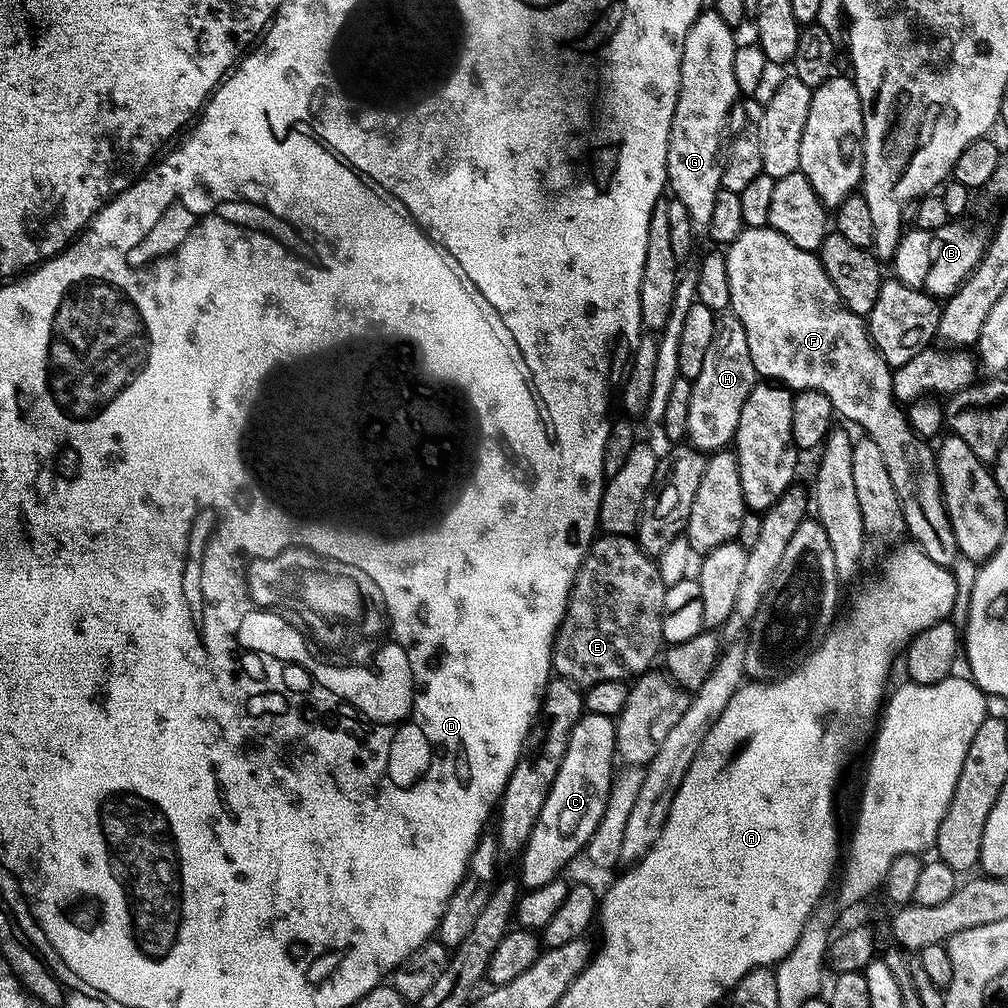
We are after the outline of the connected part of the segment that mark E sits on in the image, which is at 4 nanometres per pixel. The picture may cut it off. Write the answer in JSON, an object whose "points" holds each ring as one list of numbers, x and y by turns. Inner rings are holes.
{"points":[[604,534,593,539,592,547,584,558,584,565,580,567,580,575,572,586,568,609,556,634,556,646,552,650,555,675,587,690,598,682,628,682,649,671,655,665,652,663,655,662,660,648,662,652,664,644,662,602,665,587,660,577,659,563,645,553,631,535]]}

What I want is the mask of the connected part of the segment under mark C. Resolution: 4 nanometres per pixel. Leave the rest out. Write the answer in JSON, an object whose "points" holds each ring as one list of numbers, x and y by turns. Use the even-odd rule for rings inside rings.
{"points":[[593,712,581,716,569,736,565,757,554,778,554,786,550,786,550,794,546,794,542,814,538,814,538,822,518,860,518,880,525,889,541,888,557,879,563,873,560,871,587,849,594,830,598,830,598,822,602,822,608,795,612,793,612,763,617,760,616,720]]}

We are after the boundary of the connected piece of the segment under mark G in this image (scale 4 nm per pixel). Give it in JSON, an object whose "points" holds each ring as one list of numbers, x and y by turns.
{"points":[[714,10,701,11,700,17,690,26,684,43,682,66,680,67,680,93,672,119,672,133,668,143,668,182,671,195,686,206,686,212,692,219,692,227,706,230,710,226,710,213,714,211,714,198,720,193,722,178,722,144,720,135,724,132,724,123,732,112,740,96,738,82,734,82,734,54,738,47,737,33]]}

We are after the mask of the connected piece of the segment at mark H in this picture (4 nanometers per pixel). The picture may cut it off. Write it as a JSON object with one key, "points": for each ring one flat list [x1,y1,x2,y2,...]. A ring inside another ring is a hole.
{"points":[[725,315,717,323,710,350,706,350,706,363,702,365,702,374,698,374,698,378,692,381,687,443,705,454,727,449,736,439,742,406,746,398,750,398,750,390,757,382,754,362,750,362,746,330,735,316]]}

